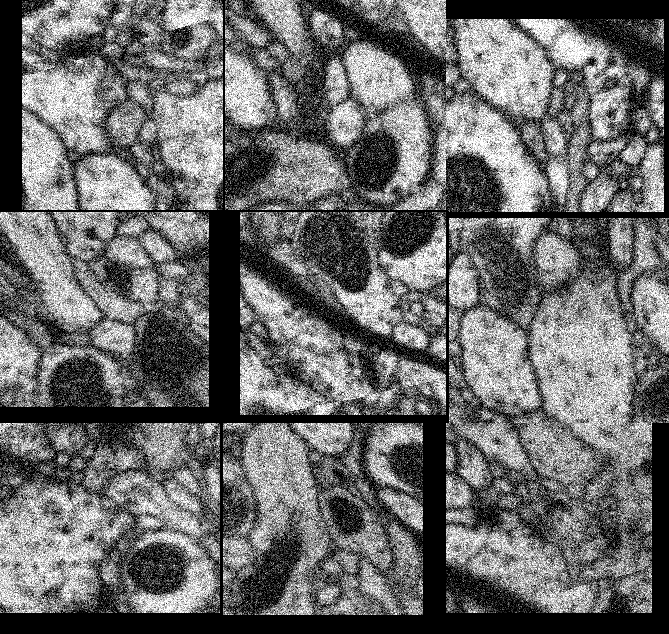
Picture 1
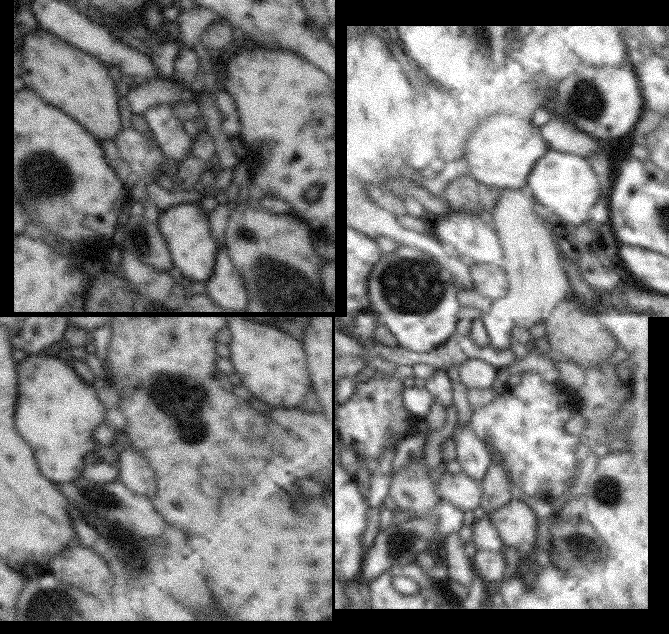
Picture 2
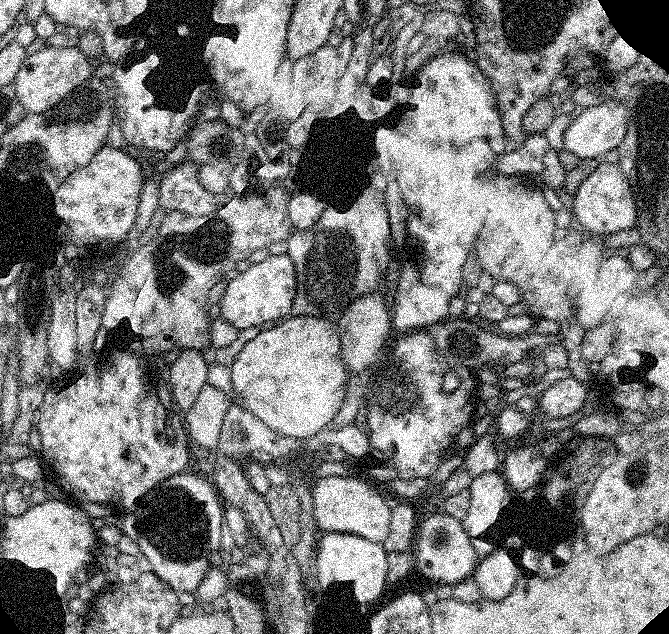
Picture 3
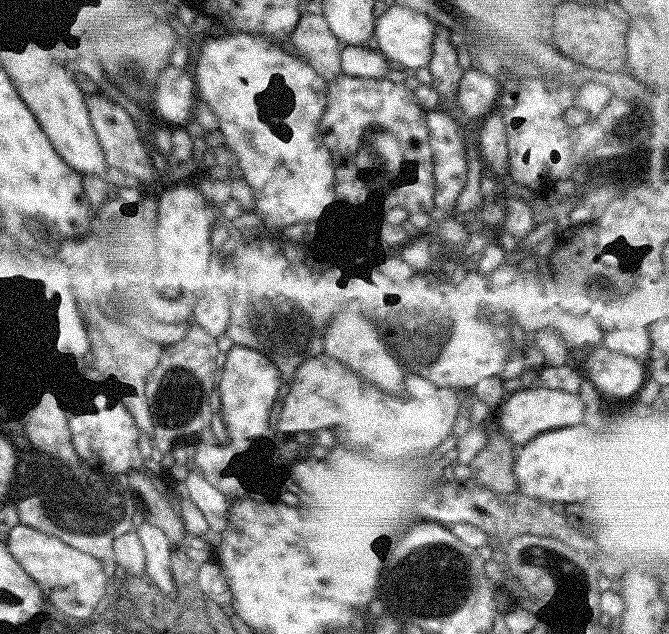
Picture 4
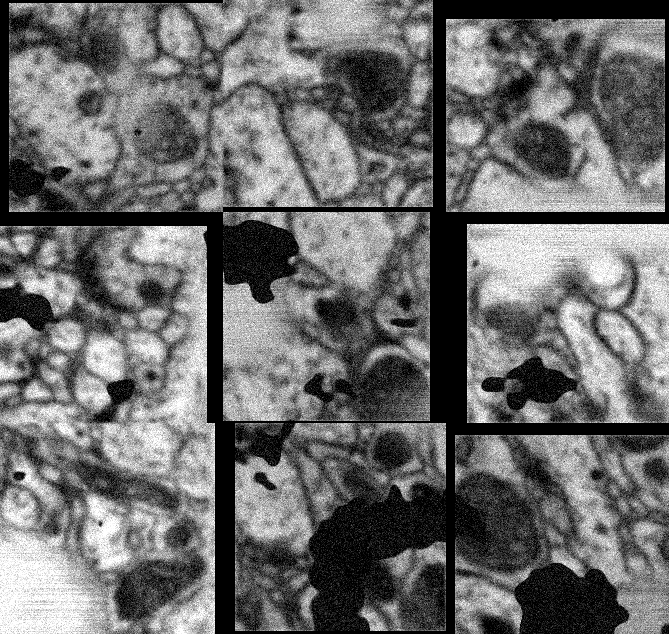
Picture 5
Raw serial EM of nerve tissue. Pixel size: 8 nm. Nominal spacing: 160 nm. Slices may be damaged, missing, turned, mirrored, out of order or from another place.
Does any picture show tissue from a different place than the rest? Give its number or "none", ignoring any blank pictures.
none

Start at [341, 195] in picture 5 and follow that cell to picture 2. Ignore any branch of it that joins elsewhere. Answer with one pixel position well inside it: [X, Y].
[72, 81]

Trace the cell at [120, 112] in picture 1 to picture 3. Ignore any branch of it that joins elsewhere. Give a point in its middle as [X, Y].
[216, 146]

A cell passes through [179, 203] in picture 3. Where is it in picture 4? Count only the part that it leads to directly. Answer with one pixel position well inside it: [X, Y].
[126, 362]

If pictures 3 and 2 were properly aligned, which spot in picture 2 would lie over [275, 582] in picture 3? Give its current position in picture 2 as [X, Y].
[519, 249]

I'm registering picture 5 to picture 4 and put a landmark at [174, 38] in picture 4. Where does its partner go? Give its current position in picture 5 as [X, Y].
[416, 38]

